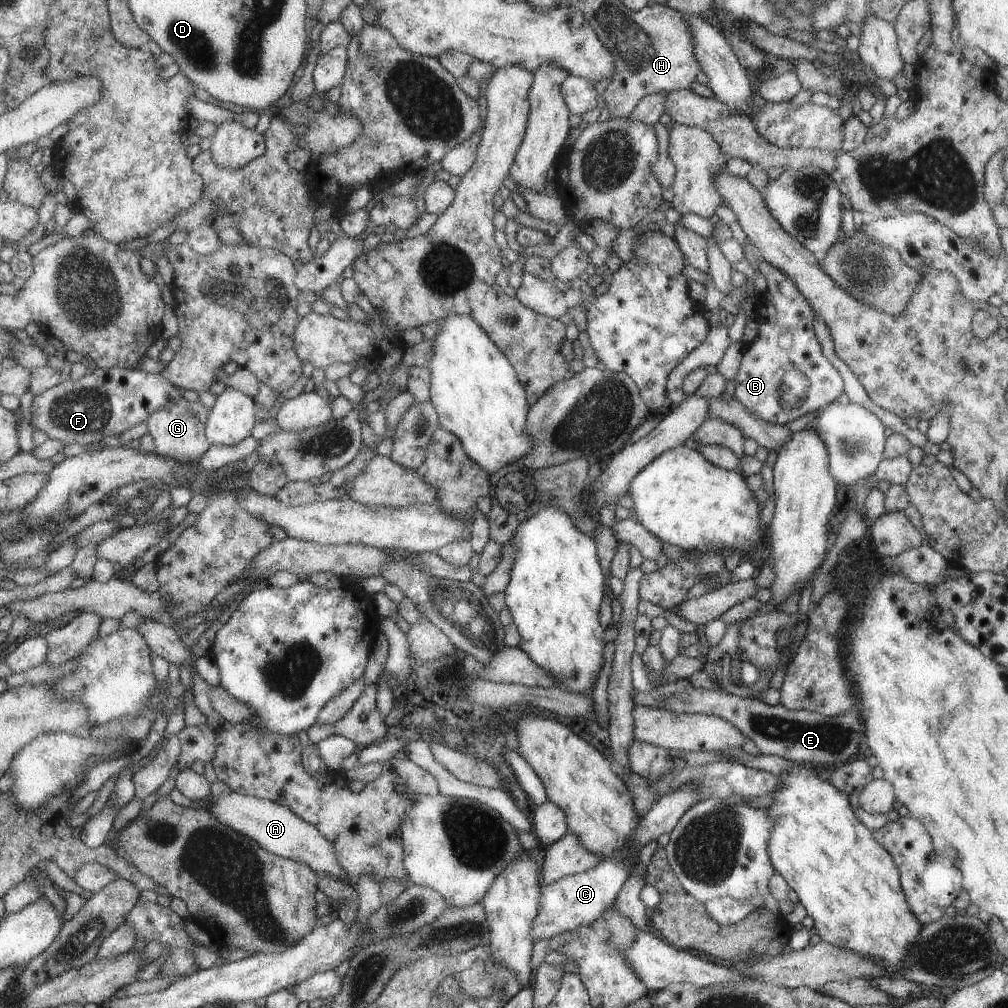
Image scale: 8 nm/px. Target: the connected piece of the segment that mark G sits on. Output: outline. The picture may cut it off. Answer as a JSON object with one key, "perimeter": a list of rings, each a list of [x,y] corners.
{"perimeter":[[[184,399],[177,404],[169,402],[167,406],[149,414],[144,422],[147,424],[148,434],[153,439],[155,454],[171,458],[181,464],[196,464],[210,448],[204,434],[207,418],[207,408],[201,402],[188,402]]]}

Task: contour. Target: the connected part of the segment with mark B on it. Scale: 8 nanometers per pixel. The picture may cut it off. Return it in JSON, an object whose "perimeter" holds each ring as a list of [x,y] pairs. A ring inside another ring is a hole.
{"perimeter":[[[760,257],[757,260],[767,287],[754,301],[753,316],[759,322],[759,328],[753,342],[742,350],[739,370],[733,379],[733,398],[759,420],[784,425],[836,401],[842,394],[842,379],[821,353],[808,300],[781,270]]]}

